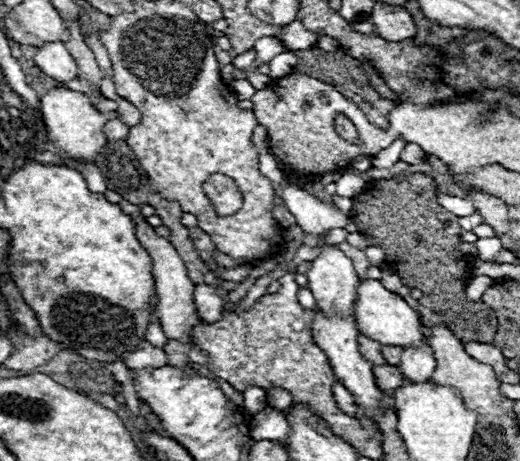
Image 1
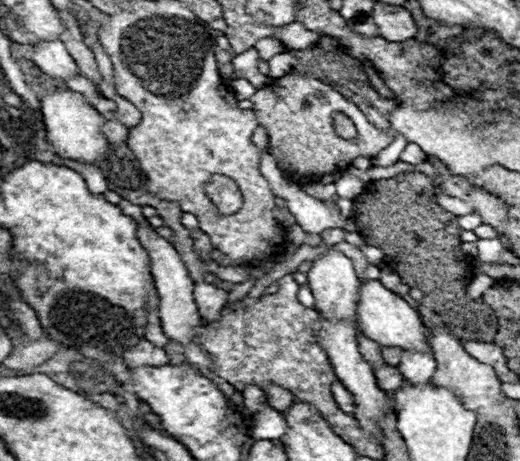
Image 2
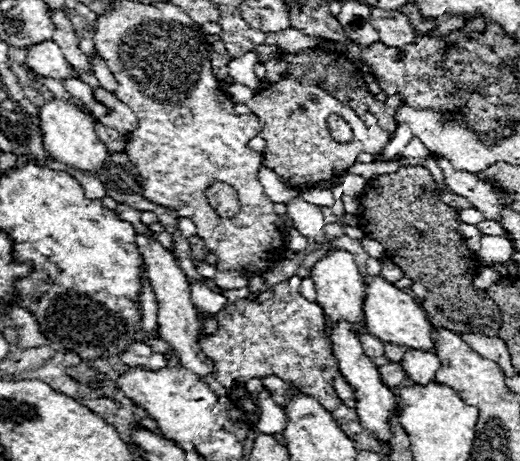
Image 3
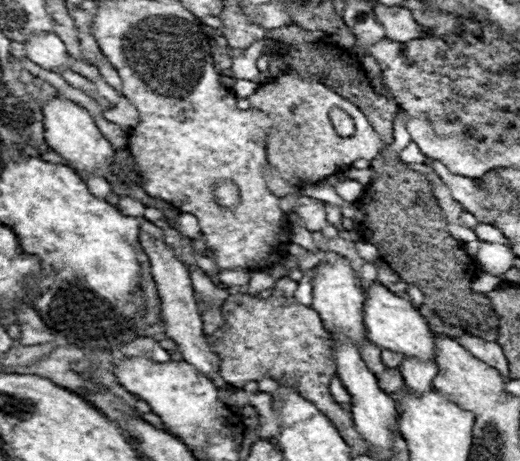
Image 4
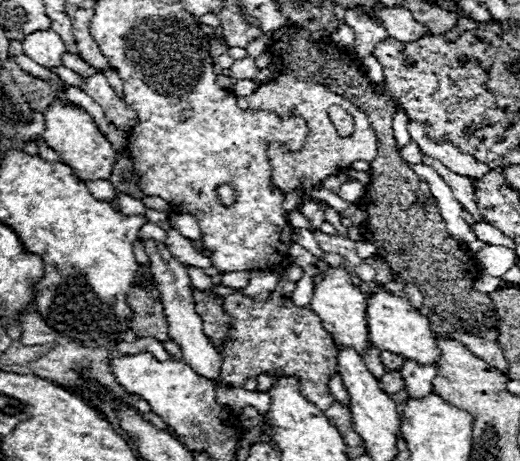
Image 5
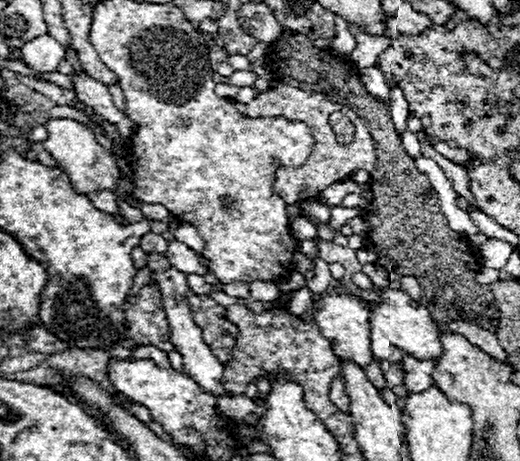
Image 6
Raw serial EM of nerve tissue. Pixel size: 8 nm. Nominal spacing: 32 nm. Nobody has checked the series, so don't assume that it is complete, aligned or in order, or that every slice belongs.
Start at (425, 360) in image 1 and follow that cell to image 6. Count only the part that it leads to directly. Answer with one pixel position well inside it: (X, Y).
(418, 374)

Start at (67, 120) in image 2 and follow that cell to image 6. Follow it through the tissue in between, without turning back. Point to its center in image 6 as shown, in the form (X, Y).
(74, 144)

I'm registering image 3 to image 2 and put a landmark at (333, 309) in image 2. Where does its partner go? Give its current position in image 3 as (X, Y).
(336, 304)

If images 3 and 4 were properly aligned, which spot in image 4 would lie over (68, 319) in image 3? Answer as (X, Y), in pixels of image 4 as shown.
(71, 314)

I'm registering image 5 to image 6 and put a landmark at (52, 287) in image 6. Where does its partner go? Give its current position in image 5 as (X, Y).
(51, 279)

